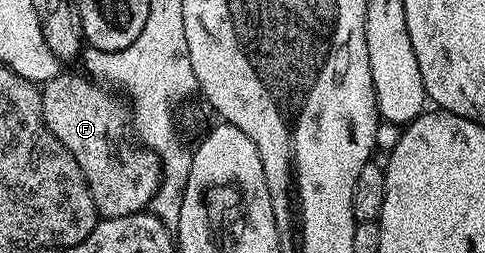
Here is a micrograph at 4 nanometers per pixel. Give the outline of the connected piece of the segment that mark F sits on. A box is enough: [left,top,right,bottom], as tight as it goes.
[41,72,162,218]

